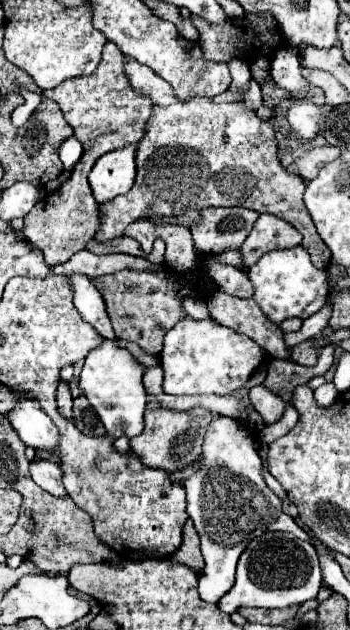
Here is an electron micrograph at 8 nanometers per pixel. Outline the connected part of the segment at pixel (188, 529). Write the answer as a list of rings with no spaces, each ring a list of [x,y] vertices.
[[[189,520],[185,522],[183,544],[179,546],[179,550],[169,560],[177,562],[177,564],[183,564],[197,574],[203,570],[203,556],[201,556],[201,550],[199,550],[199,536],[197,536],[197,530],[195,530],[193,522],[189,522]]]

